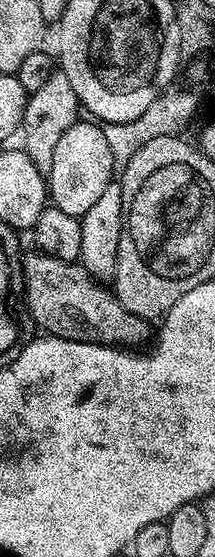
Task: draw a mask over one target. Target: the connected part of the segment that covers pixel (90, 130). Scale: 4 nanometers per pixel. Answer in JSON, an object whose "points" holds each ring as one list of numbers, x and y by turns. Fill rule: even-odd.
{"points":[[78,120,54,148,54,164,46,176,51,205,62,208,69,216,83,218,90,207,102,197,106,184,114,180,114,156,111,155,109,141,100,124,95,121]]}

